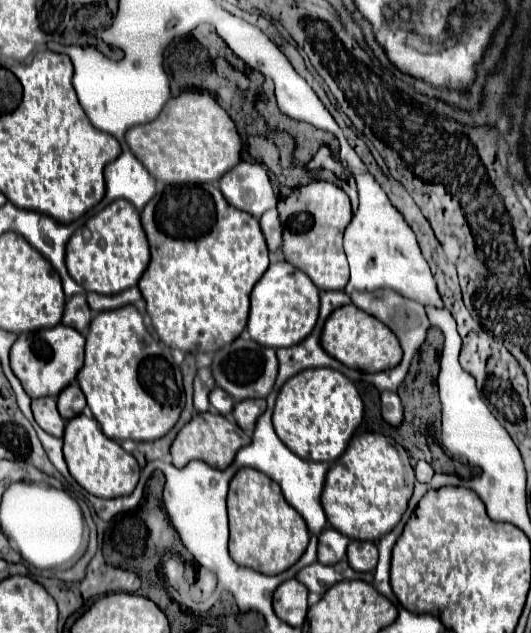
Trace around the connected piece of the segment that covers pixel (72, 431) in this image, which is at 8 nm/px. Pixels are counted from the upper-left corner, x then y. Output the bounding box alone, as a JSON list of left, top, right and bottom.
[63,414,139,498]

